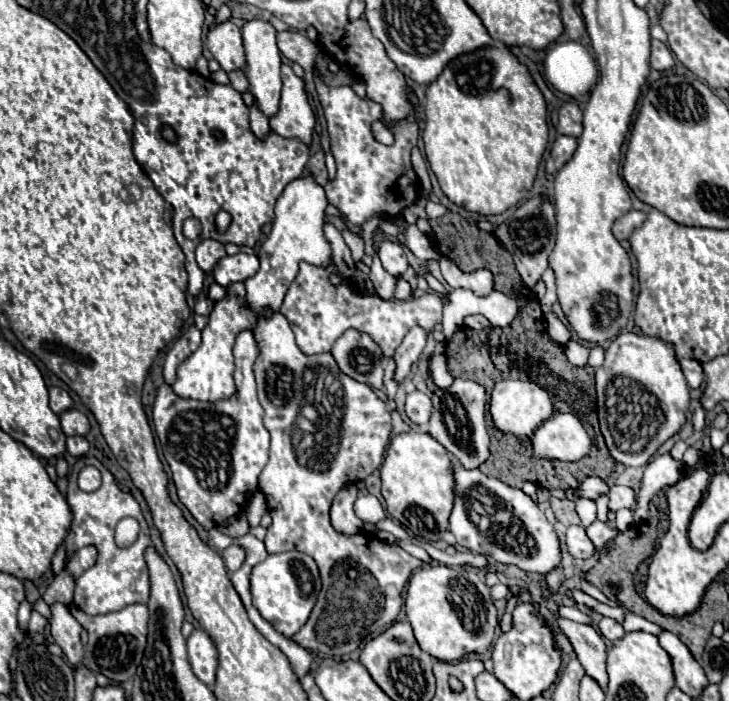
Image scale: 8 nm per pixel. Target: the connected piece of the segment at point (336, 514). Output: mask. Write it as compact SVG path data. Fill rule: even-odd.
M356 484L342 486L340 492L336 494L336 498L332 502L332 508L330 508L330 518L332 518L332 526L338 532L354 534L354 532L362 530L364 522L354 512L356 498L358 498L358 486Z

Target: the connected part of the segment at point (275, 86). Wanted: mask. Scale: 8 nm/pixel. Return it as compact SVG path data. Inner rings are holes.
M250 20L242 28L242 38L244 38L244 50L246 50L246 76L248 76L248 92L254 96L254 102L258 104L260 112L266 118L272 118L278 114L280 106L280 92L282 92L282 82L280 82L280 50L276 46L276 30L272 28L270 22L264 20Z

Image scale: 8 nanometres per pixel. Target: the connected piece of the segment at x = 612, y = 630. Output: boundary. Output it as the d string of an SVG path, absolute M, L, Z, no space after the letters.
M602 618L598 622L598 630L608 640L618 640L618 638L622 638L626 634L624 628L622 628L622 624L616 622L616 620L612 620L612 618Z

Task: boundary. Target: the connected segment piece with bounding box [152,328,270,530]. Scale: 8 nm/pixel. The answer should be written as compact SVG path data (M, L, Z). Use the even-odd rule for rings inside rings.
M250 328L242 330L236 336L236 344L234 344L236 394L232 398L216 400L216 402L200 402L200 400L180 398L178 394L172 392L170 384L162 384L154 400L152 420L154 420L154 428L162 444L164 458L168 460L172 468L172 478L178 490L178 498L190 510L190 514L208 530L244 510L254 490L258 490L258 476L268 462L270 434L262 424L264 410L256 398L256 380L254 380L254 362L258 354L260 354L260 346L256 342L254 330Z

